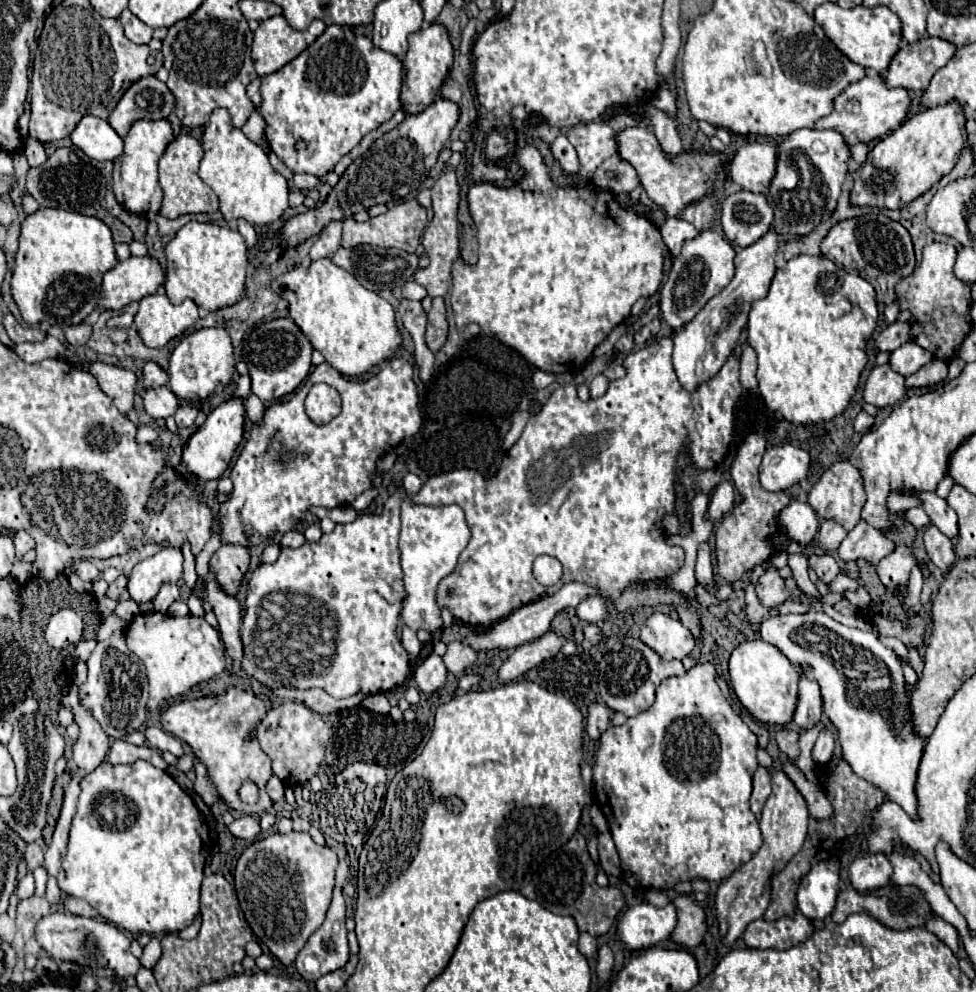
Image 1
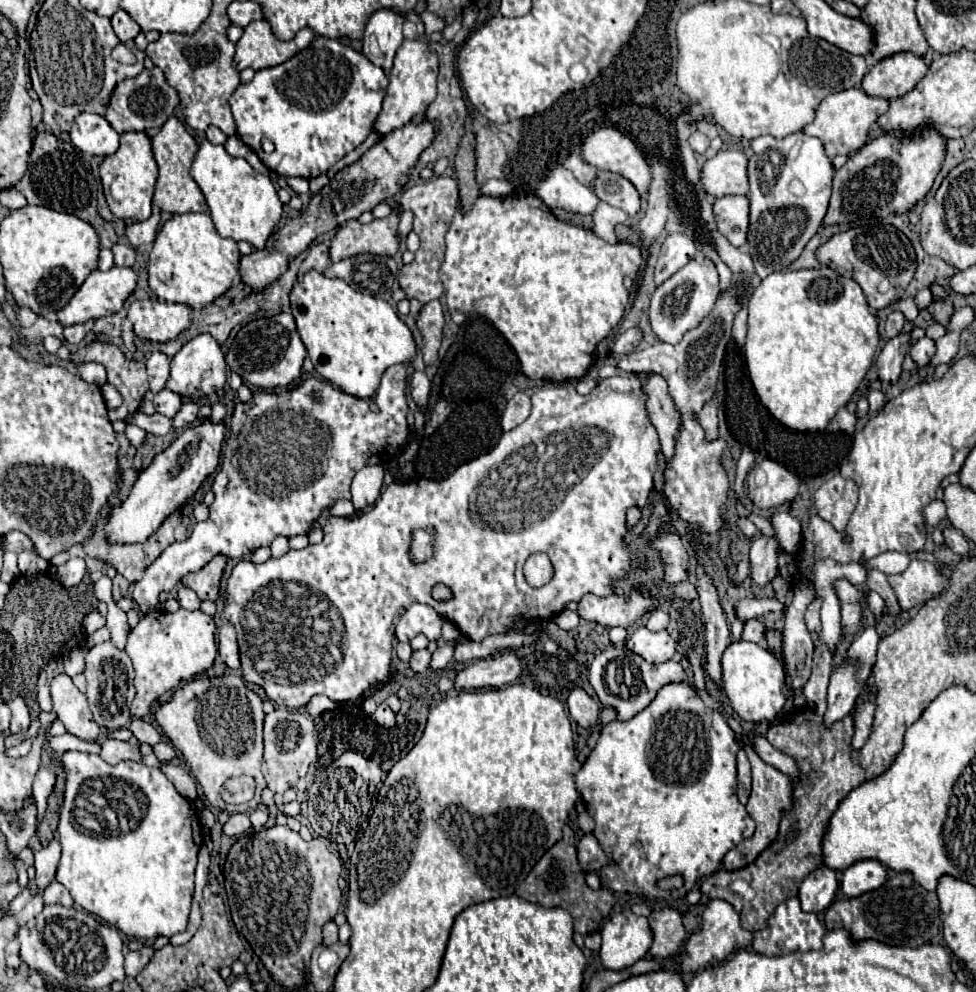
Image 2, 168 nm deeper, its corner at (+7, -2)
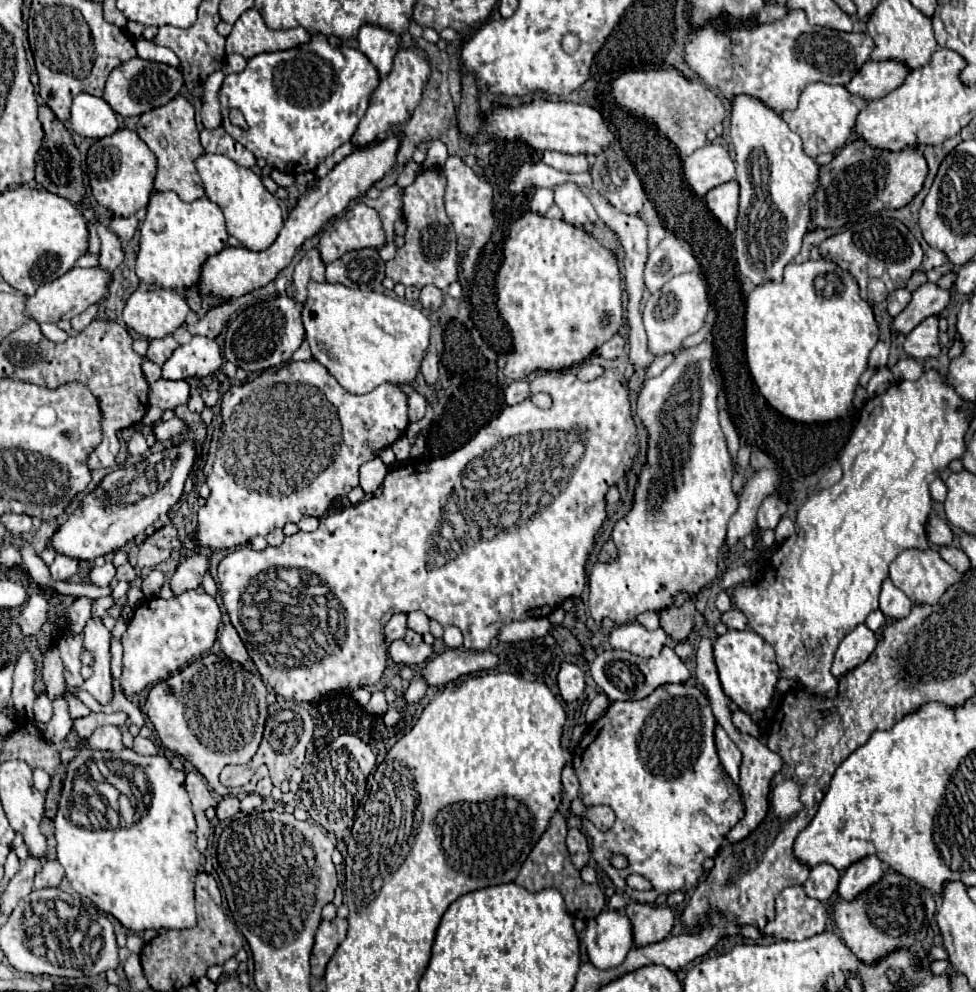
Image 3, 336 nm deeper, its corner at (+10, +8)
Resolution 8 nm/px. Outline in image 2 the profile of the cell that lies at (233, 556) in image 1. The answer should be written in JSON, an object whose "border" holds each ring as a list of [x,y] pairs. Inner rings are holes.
{"border":[[[215,556],[213,560],[209,560],[209,564],[205,564],[201,570],[197,570],[195,574],[185,576],[185,584],[197,592],[199,600],[217,600],[219,598],[219,588],[221,588],[221,576],[227,564],[227,556]]]}

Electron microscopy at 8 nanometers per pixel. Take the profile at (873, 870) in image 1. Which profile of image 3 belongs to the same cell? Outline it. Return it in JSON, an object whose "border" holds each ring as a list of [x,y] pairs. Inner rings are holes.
{"border":[[[866,856],[864,860],[852,864],[842,872],[838,884],[838,896],[846,902],[852,902],[862,890],[870,888],[882,878],[882,862],[876,856]]]}

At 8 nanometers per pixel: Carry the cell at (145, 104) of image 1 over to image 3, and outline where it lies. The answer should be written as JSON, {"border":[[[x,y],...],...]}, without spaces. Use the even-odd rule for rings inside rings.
{"border":[[[130,58],[130,62],[124,62],[122,66],[114,68],[106,80],[106,90],[104,90],[104,100],[110,104],[110,108],[122,116],[140,116],[152,108],[164,106],[170,102],[174,96],[184,86],[182,72],[160,62],[150,62],[142,58]]]}

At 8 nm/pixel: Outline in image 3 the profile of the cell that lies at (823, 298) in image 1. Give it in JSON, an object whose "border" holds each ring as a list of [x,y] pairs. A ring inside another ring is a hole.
{"border":[[[830,260],[788,264],[782,282],[756,286],[746,302],[746,358],[750,374],[772,408],[796,422],[832,422],[842,418],[854,398],[868,356],[878,342],[878,324],[872,308],[858,294],[856,280]]]}

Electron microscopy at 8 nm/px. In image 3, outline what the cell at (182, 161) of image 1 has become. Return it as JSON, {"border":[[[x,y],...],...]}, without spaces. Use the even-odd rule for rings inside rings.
{"border":[[[176,96],[166,106],[140,114],[136,122],[136,134],[148,144],[158,160],[154,190],[172,190],[184,202],[192,202],[204,196],[204,186],[194,166],[194,160],[204,154],[204,148],[200,144],[198,128],[194,122],[194,106],[184,96]]]}

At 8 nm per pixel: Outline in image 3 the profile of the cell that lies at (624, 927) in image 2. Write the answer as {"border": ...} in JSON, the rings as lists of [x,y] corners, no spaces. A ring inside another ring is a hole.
{"border":[[[606,910],[598,918],[586,922],[584,944],[588,960],[598,966],[598,970],[610,970],[620,966],[634,946],[630,920],[616,910]]]}

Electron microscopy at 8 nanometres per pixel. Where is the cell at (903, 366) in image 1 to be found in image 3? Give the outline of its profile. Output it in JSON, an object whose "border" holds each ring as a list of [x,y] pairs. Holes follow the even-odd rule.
{"border":[[[938,316],[924,318],[908,336],[904,342],[906,354],[912,358],[938,358],[940,356],[940,344],[938,344]]]}

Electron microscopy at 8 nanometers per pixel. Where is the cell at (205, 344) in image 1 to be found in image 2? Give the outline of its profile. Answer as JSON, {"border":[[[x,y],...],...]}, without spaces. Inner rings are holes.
{"border":[[[199,334],[189,340],[171,360],[171,376],[167,380],[167,388],[179,396],[193,396],[193,394],[209,394],[225,386],[227,378],[227,364],[221,352],[221,346],[211,334]]]}

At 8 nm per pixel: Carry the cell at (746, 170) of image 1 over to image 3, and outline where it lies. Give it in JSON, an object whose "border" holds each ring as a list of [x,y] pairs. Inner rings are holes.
{"border":[[[706,144],[704,148],[698,148],[682,162],[682,168],[686,182],[698,196],[736,178],[734,160],[722,144]]]}

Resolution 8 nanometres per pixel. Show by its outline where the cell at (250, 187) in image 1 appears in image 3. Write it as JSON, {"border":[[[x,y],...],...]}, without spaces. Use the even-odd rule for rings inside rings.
{"border":[[[204,154],[196,160],[196,168],[198,168],[198,174],[202,178],[202,184],[206,188],[206,196],[216,202],[220,206],[220,210],[224,212],[226,216],[226,228],[228,228],[228,234],[238,238],[240,244],[248,250],[266,250],[278,236],[280,228],[282,228],[282,210],[278,206],[278,200],[274,194],[270,194],[264,186],[262,186],[262,180],[260,176],[250,170],[250,168],[240,168],[234,160],[230,160],[228,156],[220,156],[220,154]]]}

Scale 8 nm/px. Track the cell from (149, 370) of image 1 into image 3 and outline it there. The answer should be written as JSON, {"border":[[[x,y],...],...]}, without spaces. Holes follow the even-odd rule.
{"border":[[[166,336],[166,338],[162,338],[162,340],[152,340],[146,356],[148,356],[154,364],[162,366],[162,364],[172,356],[172,352],[174,352],[176,348],[178,348],[176,338],[174,338],[174,336]]]}

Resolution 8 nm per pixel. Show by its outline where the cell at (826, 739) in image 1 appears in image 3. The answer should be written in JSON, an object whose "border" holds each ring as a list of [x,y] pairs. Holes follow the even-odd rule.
{"border":[[[864,624],[856,626],[842,638],[842,642],[834,652],[834,662],[832,662],[834,676],[842,678],[842,674],[866,662],[866,658],[874,652],[874,646],[876,646],[876,634]]]}

